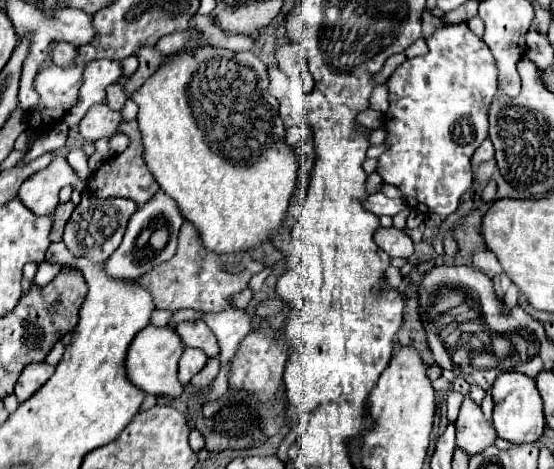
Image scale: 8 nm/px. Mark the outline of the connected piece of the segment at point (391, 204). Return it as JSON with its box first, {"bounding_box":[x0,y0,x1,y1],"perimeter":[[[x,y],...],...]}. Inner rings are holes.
{"bounding_box":[365,191,407,217],"perimeter":[[[379,191],[379,193],[373,193],[373,195],[367,197],[365,207],[367,207],[369,211],[377,213],[377,215],[389,215],[389,217],[393,217],[393,215],[405,211],[405,209],[407,209],[407,203],[405,203],[403,199],[387,199],[387,197]]]}

